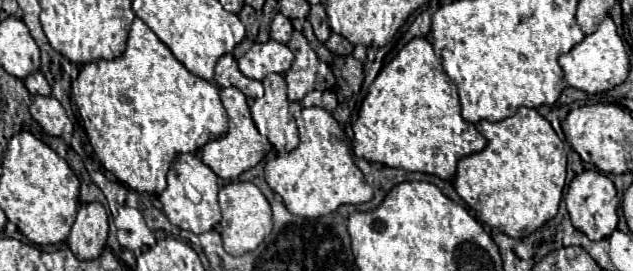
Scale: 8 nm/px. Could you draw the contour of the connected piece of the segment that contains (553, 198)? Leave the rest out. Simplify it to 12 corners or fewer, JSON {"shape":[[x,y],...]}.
{"shape":[[535,108],[483,120],[455,190],[525,240],[557,214],[563,142]]}

